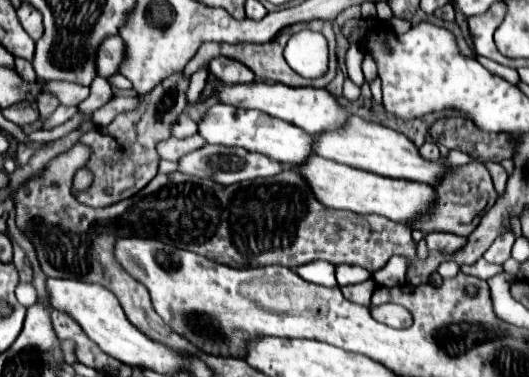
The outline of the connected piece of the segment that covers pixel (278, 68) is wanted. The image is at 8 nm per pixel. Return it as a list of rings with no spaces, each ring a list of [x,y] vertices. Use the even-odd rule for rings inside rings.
[[[318,19],[318,21],[310,21],[310,23],[298,23],[298,25],[290,25],[290,27],[284,27],[272,41],[268,41],[268,43],[262,43],[262,45],[254,45],[254,43],[236,43],[236,45],[230,45],[230,43],[204,43],[200,49],[198,49],[198,53],[190,59],[190,63],[186,65],[186,69],[184,69],[184,73],[190,77],[192,73],[196,73],[204,63],[208,63],[208,61],[212,61],[214,57],[218,57],[218,55],[226,55],[226,57],[230,57],[230,59],[236,59],[236,61],[242,61],[244,65],[248,65],[254,73],[256,73],[256,79],[258,81],[288,81],[286,85],[312,85],[312,87],[326,87],[332,79],[334,79],[334,75],[336,75],[336,35],[334,35],[334,29],[332,29],[332,21],[322,21],[322,19]],[[300,29],[314,29],[314,31],[320,31],[322,35],[326,35],[326,39],[328,39],[328,43],[330,43],[330,65],[328,65],[328,71],[326,71],[326,75],[322,75],[320,79],[304,79],[304,77],[300,77],[300,75],[296,75],[296,71],[286,63],[286,59],[284,59],[284,47],[286,47],[286,41],[290,39],[290,35],[294,35],[296,31],[300,31]]]

